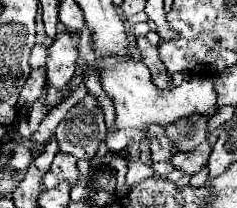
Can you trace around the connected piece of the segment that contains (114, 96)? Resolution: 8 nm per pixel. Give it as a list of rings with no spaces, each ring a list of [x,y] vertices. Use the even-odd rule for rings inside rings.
[[[97,58],[97,72],[103,84],[103,90],[115,104],[115,128],[147,128],[151,124],[169,126],[177,120],[189,118],[193,114],[199,116],[215,116],[217,108],[217,94],[211,78],[195,76],[185,80],[181,86],[159,90],[149,76],[149,68],[137,60],[121,60],[121,58]]]

